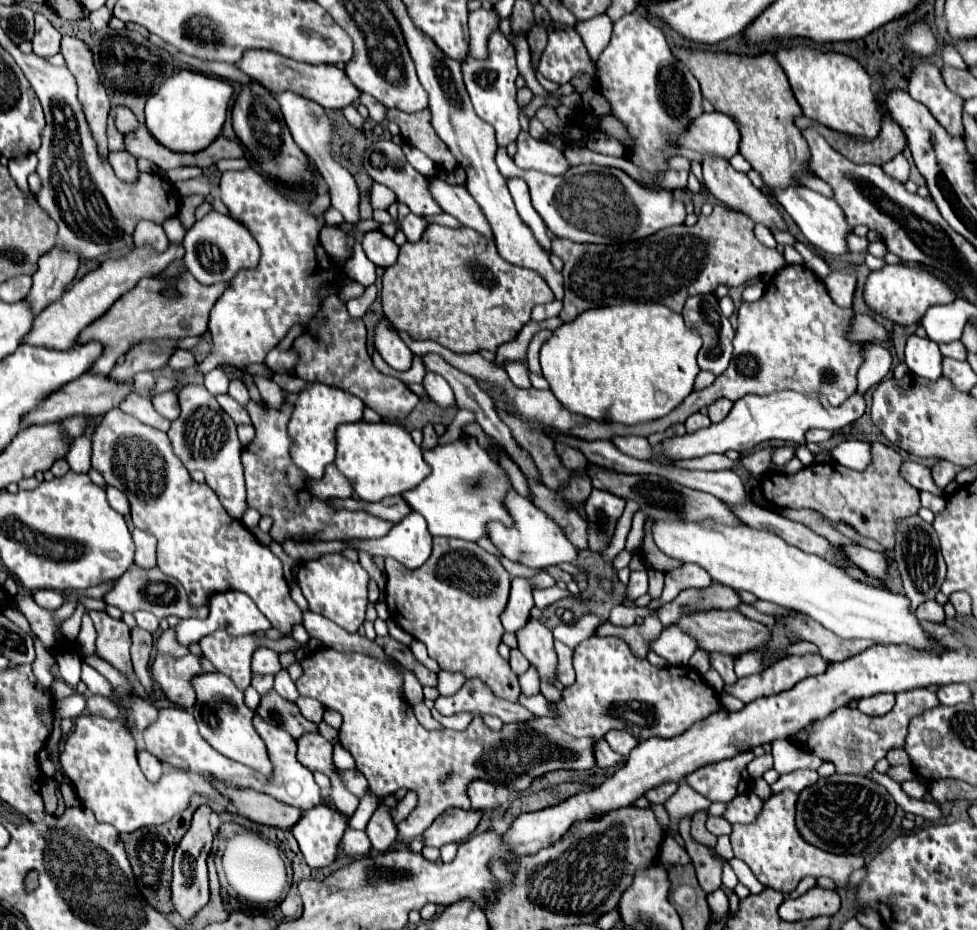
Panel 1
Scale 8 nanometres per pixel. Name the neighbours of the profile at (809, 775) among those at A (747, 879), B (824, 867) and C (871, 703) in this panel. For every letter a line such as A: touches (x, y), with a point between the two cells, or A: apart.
A: apart
B: touches (785, 790)
C: apart

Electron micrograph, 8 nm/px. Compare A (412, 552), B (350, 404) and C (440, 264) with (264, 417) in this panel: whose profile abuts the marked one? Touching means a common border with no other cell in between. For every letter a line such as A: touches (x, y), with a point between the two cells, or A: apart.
A: touches (370, 538)
B: touches (291, 444)
C: apart

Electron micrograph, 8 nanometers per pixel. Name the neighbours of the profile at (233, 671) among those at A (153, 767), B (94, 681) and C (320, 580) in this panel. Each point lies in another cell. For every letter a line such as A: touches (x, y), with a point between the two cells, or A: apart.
A: apart
B: apart
C: apart

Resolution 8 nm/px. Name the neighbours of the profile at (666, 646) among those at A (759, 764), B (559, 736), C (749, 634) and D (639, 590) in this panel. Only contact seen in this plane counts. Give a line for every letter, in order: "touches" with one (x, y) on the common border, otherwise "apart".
A: apart
B: touches (678, 665)
C: touches (690, 634)
D: apart

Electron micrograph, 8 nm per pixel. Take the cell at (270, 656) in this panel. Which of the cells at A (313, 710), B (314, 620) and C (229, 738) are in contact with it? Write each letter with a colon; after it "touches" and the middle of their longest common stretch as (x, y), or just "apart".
A: apart
B: apart
C: apart

